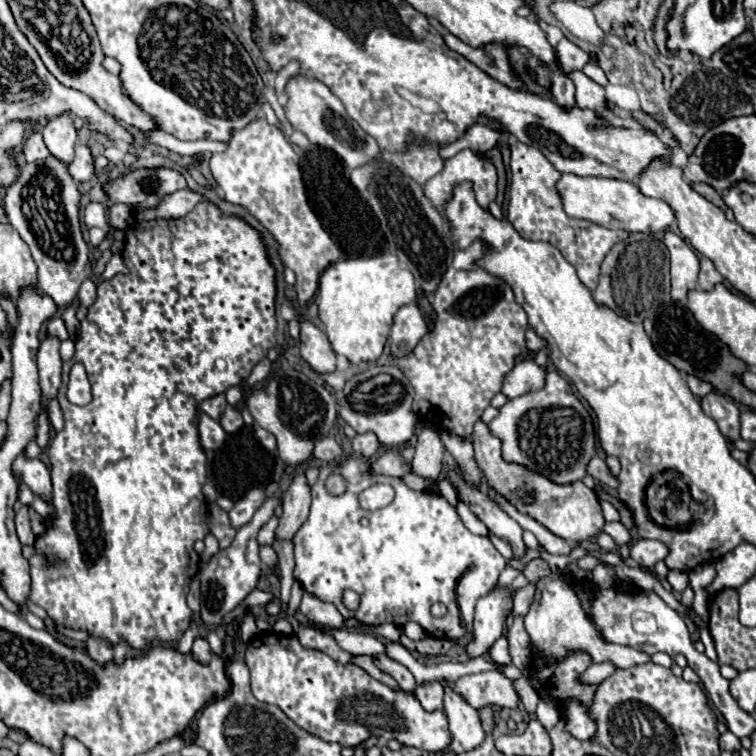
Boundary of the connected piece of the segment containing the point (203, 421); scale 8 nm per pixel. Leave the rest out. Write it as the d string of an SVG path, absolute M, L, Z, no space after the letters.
M200 413L198 417L198 435L200 435L200 445L204 449L218 449L226 439L226 433L220 427L220 423L208 417L206 413Z

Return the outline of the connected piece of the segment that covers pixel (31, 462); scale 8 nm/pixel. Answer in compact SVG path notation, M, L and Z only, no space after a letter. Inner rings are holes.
M24 453L16 457L12 463L12 475L20 481L24 481L34 495L38 497L50 497L52 483L50 483L50 471L40 459L26 459Z

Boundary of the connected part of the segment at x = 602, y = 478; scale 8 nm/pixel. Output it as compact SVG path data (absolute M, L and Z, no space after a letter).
M594 457L594 459L588 463L588 473L590 473L596 481L600 481L602 485L608 485L608 487L614 487L614 489L618 487L618 477L610 473L606 461L600 459L600 457Z

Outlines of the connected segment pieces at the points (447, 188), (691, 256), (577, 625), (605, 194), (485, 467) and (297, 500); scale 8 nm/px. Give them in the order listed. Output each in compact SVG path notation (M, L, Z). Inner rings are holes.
M462 149L458 155L454 155L452 159L444 161L444 169L442 169L438 175L434 175L432 179L428 179L428 181L424 183L424 193L426 193L426 197L434 203L434 207L440 211L442 217L446 217L446 215L444 215L446 203L448 203L448 199L452 197L454 187L460 185L462 181L470 181L470 183L472 183L472 189L474 189L474 193L476 193L476 201L478 201L478 205L480 205L482 209L488 211L488 205L496 199L496 183L498 183L496 167L486 159L486 155L474 153L472 149Z
M666 231L664 235L664 243L670 251L670 275L672 275L672 297L680 303L686 305L686 295L688 291L696 289L696 277L698 277L698 265L700 259L698 255L692 251L692 247L678 237L672 231Z
M550 573L536 583L536 595L530 603L528 613L524 615L524 621L544 621L544 625L540 625L540 623L528 625L528 635L532 639L534 655L540 653L544 657L558 659L558 657L566 657L570 651L578 649L578 651L588 651L592 655L594 663L612 661L618 669L626 669L626 667L642 665L642 663L650 661L650 655L644 651L602 641L598 629L588 621L588 615L584 613L584 609L580 605L580 597L576 597L574 583L568 577L564 577L562 573Z
M564 173L558 181L558 193L564 201L564 211L570 217L586 219L606 229L622 229L628 233L658 233L666 231L676 215L672 207L660 199L652 199L640 193L634 183L618 181L618 179L596 179L596 177L578 177L572 173Z
M482 421L476 423L470 441L474 445L476 461L486 475L486 483L492 489L496 489L498 493L502 493L510 503L514 503L520 513L534 517L548 531L552 531L554 535L558 535L566 541L572 541L572 543L588 541L590 537L596 537L602 531L604 517L602 517L598 497L582 481L576 481L570 485L556 485L556 483L548 481L546 477L532 473L526 467L520 467L516 463L506 463L500 453L500 441L488 431L488 427Z
M304 473L294 475L290 487L284 493L284 513L280 517L280 525L276 529L278 539L292 539L292 535L300 529L300 525L308 519L310 509L310 485Z

